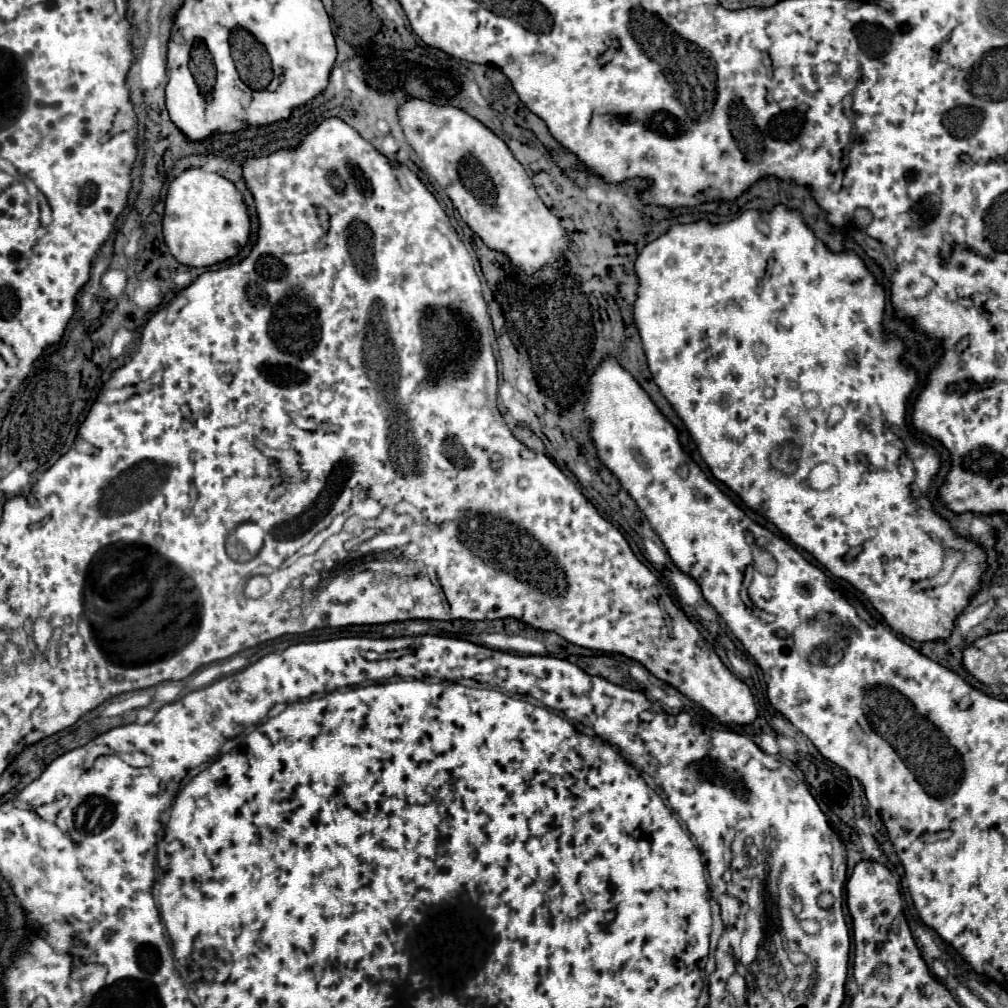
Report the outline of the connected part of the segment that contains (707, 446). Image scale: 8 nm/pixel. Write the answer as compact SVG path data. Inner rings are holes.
M776 204L770 212L746 210L738 218L720 224L712 224L708 220L698 220L692 224L674 224L662 236L658 236L654 242L646 244L640 250L640 254L634 260L634 272L638 276L638 290L632 314L638 334L642 338L642 348L648 360L648 368L662 396L672 404L676 414L682 418L684 426L688 428L692 440L698 446L700 456L708 464L714 478L718 478L730 490L734 490L746 502L748 508L762 512L780 532L784 532L794 544L810 552L834 576L844 578L852 586L856 586L884 616L884 620L894 632L900 632L902 636L918 642L934 642L950 638L954 630L954 620L962 614L966 606L970 606L970 600L980 590L982 574L988 566L986 552L974 540L960 538L952 530L952 526L934 512L932 502L928 500L930 484L938 474L942 460L934 448L918 450L916 444L912 444L912 440L908 438L910 434L906 422L906 404L918 384L918 372L912 366L904 364L902 360L902 354L906 352L904 342L896 334L888 334L882 326L886 292L876 282L872 272L866 268L864 260L856 252L830 252L826 244L822 240L818 242L814 232L810 232L810 228L802 224L802 216L798 216L798 212L790 212L784 204ZM836 408L840 408L838 418L834 416ZM886 422L896 422L896 434L906 432L904 442L898 436L894 438L892 434L888 438ZM786 442L796 442L800 446L800 458L796 460L798 468L794 472L778 470L778 466L772 462L772 450L784 446ZM912 448L916 448L918 454L914 454ZM820 462L834 464L840 478L838 486L832 486L822 492L810 488L806 482L810 470ZM914 486L918 486L920 490L918 498L912 496Z

